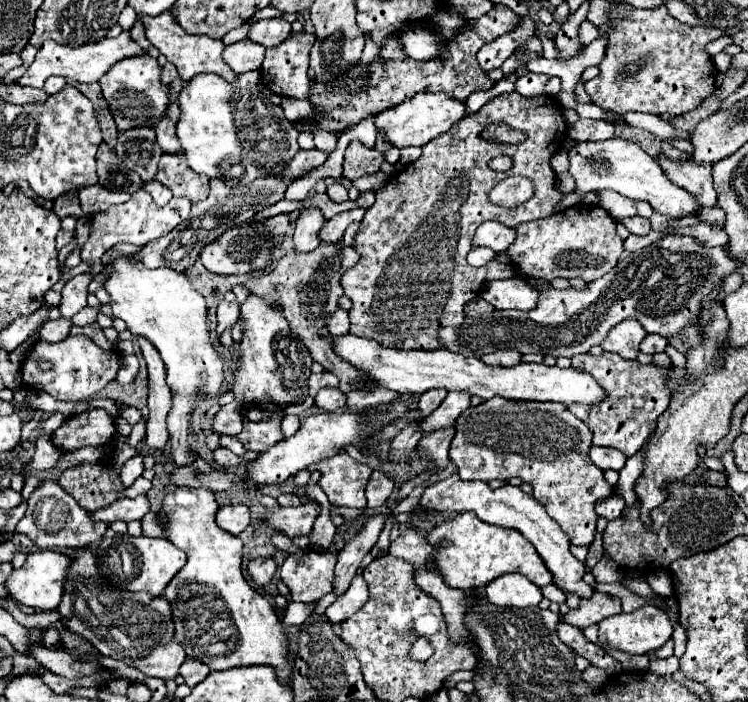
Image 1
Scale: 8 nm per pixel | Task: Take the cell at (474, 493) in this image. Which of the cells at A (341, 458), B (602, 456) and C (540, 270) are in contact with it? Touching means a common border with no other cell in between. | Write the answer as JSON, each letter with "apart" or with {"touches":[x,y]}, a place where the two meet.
{"A":"apart","B":"apart","C":"apart"}

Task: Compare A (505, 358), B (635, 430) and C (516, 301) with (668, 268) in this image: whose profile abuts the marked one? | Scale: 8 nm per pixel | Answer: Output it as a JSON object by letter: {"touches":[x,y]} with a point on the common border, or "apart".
{"A":{"touches":[503,348]},"B":{"touches":[580,353]},"C":{"touches":[519,309]}}

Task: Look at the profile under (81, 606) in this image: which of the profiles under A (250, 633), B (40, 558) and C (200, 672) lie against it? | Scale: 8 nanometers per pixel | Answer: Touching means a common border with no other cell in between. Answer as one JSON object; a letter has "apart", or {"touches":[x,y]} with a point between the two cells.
{"A":{"touches":[174,625]},"B":{"touches":[64,580]},"C":{"touches":[181,665]}}

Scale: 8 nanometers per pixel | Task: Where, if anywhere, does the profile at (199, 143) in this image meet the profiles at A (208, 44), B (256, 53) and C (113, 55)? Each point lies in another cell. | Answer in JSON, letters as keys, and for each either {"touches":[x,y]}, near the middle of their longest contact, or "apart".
{"A":{"touches":[213,74]},"B":{"touches":[247,71]},"C":"apart"}

